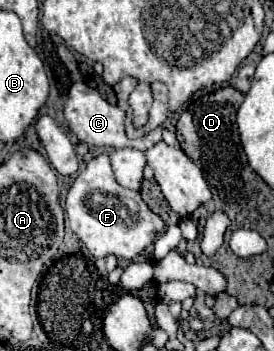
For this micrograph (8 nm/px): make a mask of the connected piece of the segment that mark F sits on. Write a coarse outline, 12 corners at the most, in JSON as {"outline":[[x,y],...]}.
{"outline":[[107,154],[65,198],[69,228],[97,260],[133,260],[165,228]]}

